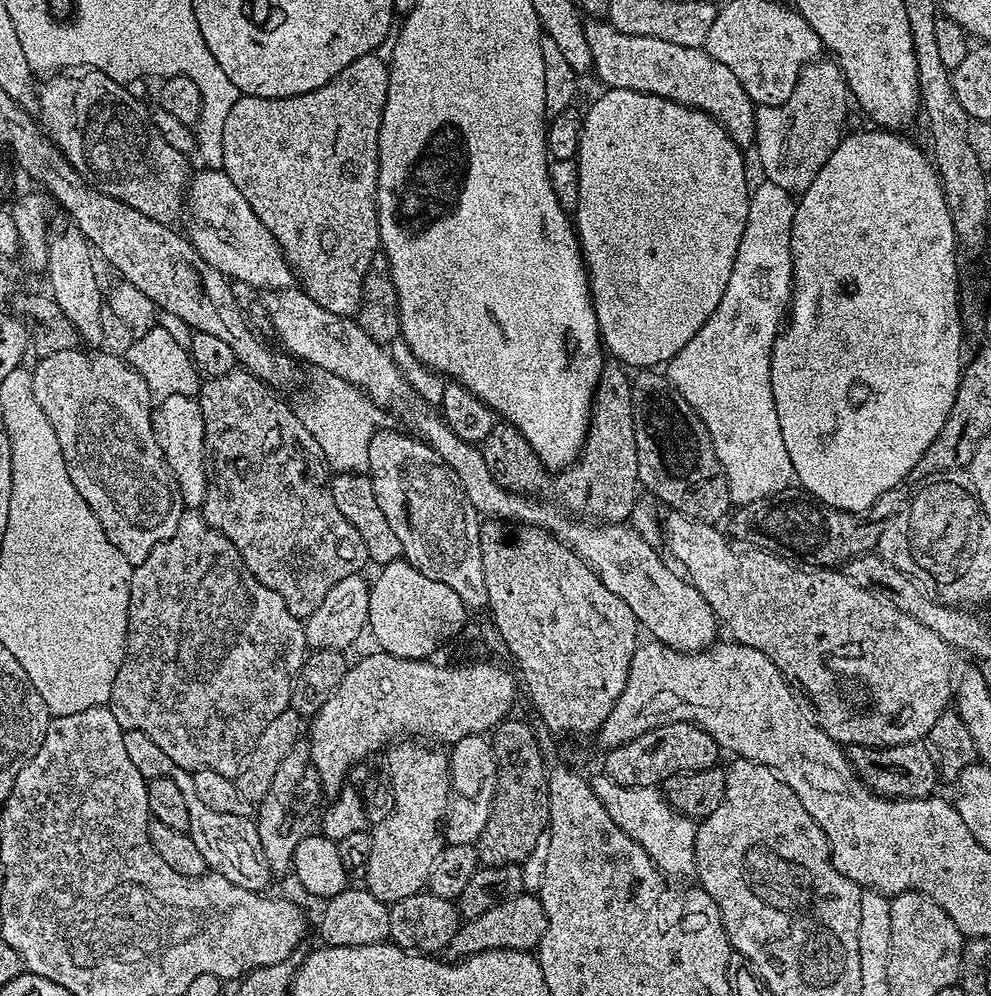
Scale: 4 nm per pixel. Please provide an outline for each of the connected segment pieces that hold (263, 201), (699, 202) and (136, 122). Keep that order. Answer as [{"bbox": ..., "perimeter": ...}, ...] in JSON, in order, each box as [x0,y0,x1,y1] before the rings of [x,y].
[{"bbox":[222,54,389,317],"perimeter":[[[373,54],[350,62],[350,66],[346,66],[346,70],[342,70],[342,74],[338,74],[333,80],[326,82],[326,86],[322,86],[318,90],[310,90],[306,94],[288,96],[287,98],[241,95],[240,99],[231,107],[230,114],[227,115],[226,126],[223,127],[222,158],[224,164],[222,171],[242,192],[251,209],[261,219],[262,225],[266,226],[266,229],[270,230],[274,238],[277,239],[281,254],[288,260],[299,287],[307,296],[314,298],[314,302],[318,302],[318,306],[330,310],[330,314],[355,317],[357,310],[362,306],[366,270],[370,270],[370,262],[374,258],[374,254],[381,251],[378,214],[376,213],[376,187],[378,186],[378,162],[380,161],[378,134],[386,106],[388,70],[389,65]]]},{"bbox":[574,88,750,370],"perimeter":[[[608,88],[589,106],[588,113],[583,113],[580,149],[575,158],[578,166],[578,198],[574,209],[574,227],[576,237],[580,240],[580,253],[584,255],[584,267],[588,269],[588,288],[592,291],[592,305],[603,347],[629,369],[652,370],[667,365],[676,357],[678,350],[682,350],[682,346],[686,346],[686,342],[690,342],[690,338],[702,330],[706,318],[710,318],[718,302],[722,302],[722,294],[726,294],[726,282],[730,282],[734,258],[746,228],[750,183],[748,172],[744,169],[744,156],[742,149],[713,116],[673,100],[658,98],[654,94]]]},{"bbox":[38,67,189,226],"perimeter":[[[81,67],[79,70],[65,70],[47,77],[44,85],[38,88],[38,120],[44,131],[52,137],[53,144],[72,163],[74,170],[86,178],[102,194],[134,206],[146,218],[154,218],[169,226],[181,219],[182,209],[186,204],[186,193],[189,189],[189,157],[174,150],[162,138],[157,126],[152,121],[149,105],[144,100],[134,98],[125,85],[97,68]]]}]

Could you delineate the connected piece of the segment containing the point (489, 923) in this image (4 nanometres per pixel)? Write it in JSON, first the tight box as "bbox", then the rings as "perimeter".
{"bbox":[446,894,546,958],"perimeter":[[[512,894],[472,919],[465,919],[454,938],[448,943],[446,952],[449,957],[463,958],[473,956],[486,950],[513,948],[519,952],[535,949],[546,930],[546,910],[542,906],[539,895]]]}

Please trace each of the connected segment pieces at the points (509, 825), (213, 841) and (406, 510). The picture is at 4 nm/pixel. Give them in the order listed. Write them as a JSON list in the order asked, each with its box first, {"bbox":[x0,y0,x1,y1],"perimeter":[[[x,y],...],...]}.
[{"bbox":[475,719,548,866],"perimeter":[[[512,719],[501,720],[490,736],[496,759],[496,793],[486,830],[482,830],[475,843],[480,864],[484,866],[523,865],[524,860],[531,858],[532,851],[541,847],[548,827],[548,778],[544,752],[535,730],[524,720]]]},{"bbox":[125,730,273,893],"perimeter":[[[142,730],[133,732],[125,731],[126,755],[130,763],[148,780],[154,778],[170,778],[182,790],[186,797],[186,806],[190,810],[190,826],[188,837],[198,846],[202,853],[205,865],[213,868],[216,876],[226,878],[234,882],[234,886],[242,886],[242,890],[263,893],[268,884],[268,879],[273,879],[273,872],[266,862],[266,854],[262,854],[262,842],[258,842],[258,830],[255,819],[239,816],[238,814],[218,814],[218,810],[210,810],[199,800],[198,794],[194,794],[194,778],[192,773],[178,766],[174,761],[156,745]]]},{"bbox":[368,430,484,610],"perimeter":[[[380,430],[372,437],[368,472],[372,477],[374,498],[378,498],[382,514],[386,514],[394,534],[398,534],[398,542],[402,542],[403,559],[418,568],[422,574],[432,576],[434,582],[443,582],[458,595],[466,597],[467,607],[474,610],[479,604],[481,607],[482,596],[479,591],[468,594],[468,588],[480,590],[484,586],[484,571],[480,565],[482,517],[470,498],[466,498],[466,490],[452,467],[429,444],[407,431],[404,432]]]}]

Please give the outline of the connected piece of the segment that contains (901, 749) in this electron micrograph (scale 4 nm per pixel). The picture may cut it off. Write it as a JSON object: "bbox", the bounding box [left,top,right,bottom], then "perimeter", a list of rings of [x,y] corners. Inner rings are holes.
{"bbox":[847,743,937,800],"perimeter":[[[927,743],[899,744],[889,748],[867,748],[853,744],[847,749],[852,769],[878,796],[894,800],[921,800],[937,791],[936,758]]]}

